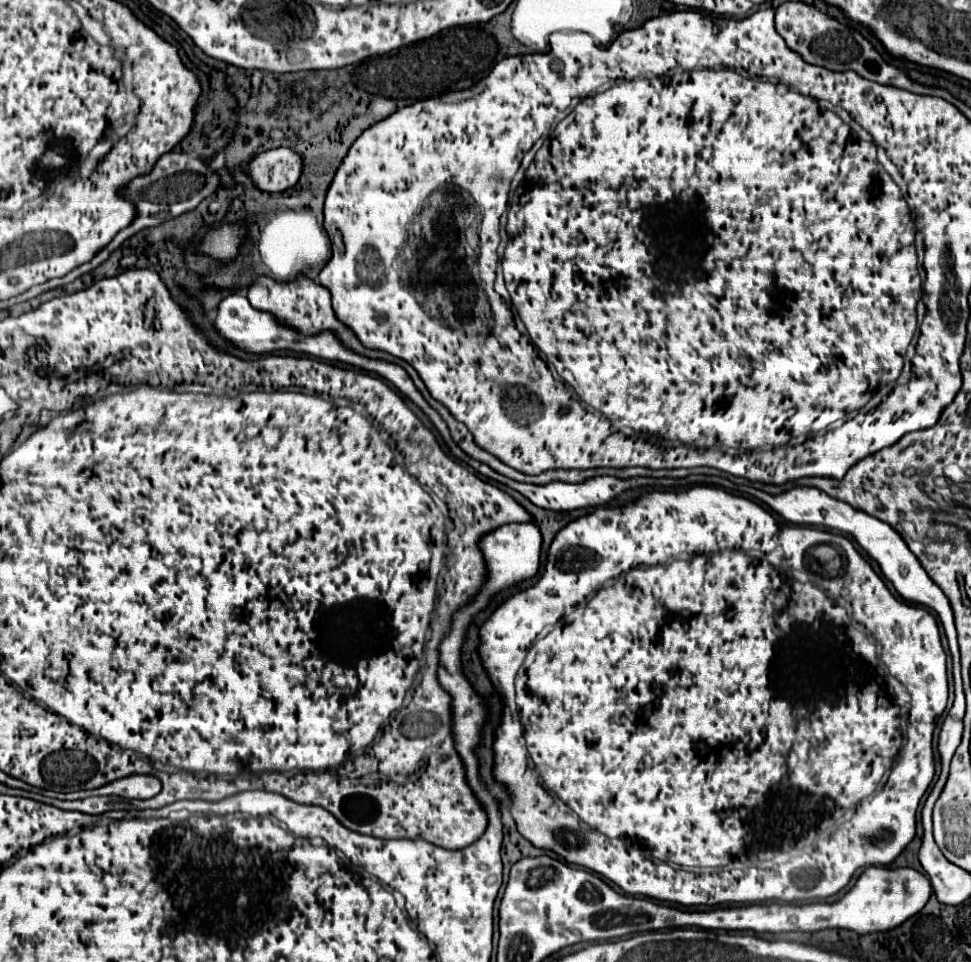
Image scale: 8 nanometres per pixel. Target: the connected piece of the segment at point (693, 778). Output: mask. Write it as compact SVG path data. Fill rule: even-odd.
M694 485L694 487L684 489L684 491L650 491L650 493L642 493L634 503L628 503L628 505L622 505L622 507L598 507L596 511L586 513L586 515L578 517L576 521L568 523L566 527L562 527L562 529L556 533L554 541L550 543L550 547L548 547L548 551L546 551L546 563L544 563L544 571L542 571L540 579L538 579L534 585L530 585L530 587L526 587L526 589L522 589L522 591L510 595L506 601L502 601L502 603L494 609L494 613L482 623L482 627L480 627L478 653L480 653L480 661L482 661L482 665L484 665L484 671L486 671L488 675L492 675L494 671L510 671L510 683L504 681L502 685L496 685L496 689L498 689L500 695L504 697L504 709L502 709L502 719L500 719L500 723L498 723L496 729L494 729L494 745L492 745L494 765L492 765L492 773L494 773L494 779L500 781L500 783L506 787L506 791L508 791L508 795L510 795L510 799L512 799L510 813L512 813L512 817L514 817L514 821L516 821L518 833L520 833L524 839L528 839L528 841L530 841L534 847L538 847L538 849L554 851L554 853L560 855L566 863L586 867L586 869L590 869L590 871L594 871L594 873L598 873L598 875L602 875L602 877L606 877L608 881L616 883L616 885L618 885L624 893L628 893L628 895L644 895L644 897L650 897L650 899L668 901L668 903L678 903L678 905L684 905L684 907L696 907L696 905L708 905L708 907L712 907L712 905L728 905L728 903L754 905L754 903L764 903L764 901L794 903L794 901L806 901L806 899L826 899L826 897L832 897L832 895L836 895L838 891L842 891L842 889L848 885L848 881L852 879L852 875L854 875L858 869L862 869L864 865L868 865L868 867L872 867L872 865L890 865L890 863L904 851L904 847L914 839L914 835L916 835L916 811L918 811L918 803L920 803L922 795L926 793L928 785L930 785L932 779L934 779L934 749L932 749L932 737L934 737L936 721L940 719L940 715L944 713L944 709L946 709L946 705L948 705L946 653L944 653L942 643L940 643L940 631L938 631L938 623L936 623L934 615L932 615L930 611L922 609L922 607L914 607L914 605L908 605L908 603L898 601L898 599L888 591L888 587L884 585L884 581L874 573L874 569L870 567L870 563L856 551L856 547L854 547L854 545L850 543L850 539L846 539L844 535L838 535L838 533L832 533L832 531L826 531L826 529L818 529L818 527L790 525L790 523L784 525L784 521L776 519L776 517L774 517L770 511L766 511L766 507L762 507L760 503L756 503L756 501L752 501L752 499L746 499L746 497L741 495L728 493L728 491L722 489L722 487L708 487L708 485ZM818 543L826 543L828 547L832 547L832 549L838 553L838 559L834 559L834 563L838 563L838 565L830 565L830 567L834 567L832 573L830 573L830 569L828 569L828 561L826 561L826 565L820 567L820 565L816 565L816 561L812 559L812 547L816 547ZM776 547L780 547L780 549L784 551L784 557L786 557L786 561L788 561L788 565L790 565L792 569L806 571L806 573L822 571L822 575L816 577L814 583L810 583L810 581L800 583L800 581L796 581L796 579L792 579L792 577L786 577L786 573L780 573L780 571L766 559L766 555L742 555L742 551L750 551L750 549L760 549L762 553L770 553L770 551L774 551ZM832 595L842 595L844 599L848 599L848 601L852 603L852 609L854 609L854 619L856 619L858 623L862 623L870 633L864 633L864 631L856 629L856 627L852 625L852 619L848 617L846 609L840 607L840 605L832 599ZM690 641L692 641L692 643L698 641L700 647L692 647L690 651L682 651L682 653L688 653L688 655L678 655L676 647L680 645L680 647L686 649L686 645L690 645ZM888 675L894 675L895 703L892 701L892 695L888 693L888 685L886 685L886 677L888 677ZM910 697L912 697L912 709L910 709L910 729L908 729L907 718L910 708ZM907 730L908 743L902 747L902 733L906 734ZM524 745L526 745L528 755L530 755L530 759L534 761L534 767L536 767L536 771L540 773L540 779L542 779L542 783L544 783L544 787L546 787L548 791L542 787L542 783L540 783L540 779L538 779L538 773L536 773L536 771L530 771L530 769L526 767ZM618 839L622 839L622 841L626 841L626 843L628 843L628 839L630 839L630 843L638 843L638 847L642 847L646 855L642 855L642 851L634 851L634 847L630 847L630 843L626 845L626 843L622 843L622 841L618 841ZM817 845L816 857L797 859L800 856L811 854ZM770 853L779 853L779 863L762 859L762 855L770 855ZM734 859L739 859L740 862L744 864L744 867L742 867L742 869L730 869L730 871L728 871L728 869L726 869L726 871L713 871L710 874L688 873L688 871L684 869L684 867L712 867L712 869L716 869L716 867L724 867L724 865L732 863Z

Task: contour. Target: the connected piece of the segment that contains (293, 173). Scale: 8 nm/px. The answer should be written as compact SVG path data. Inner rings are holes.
M286 147L262 151L248 161L248 175L254 187L266 193L280 193L296 185L300 173L300 157Z

